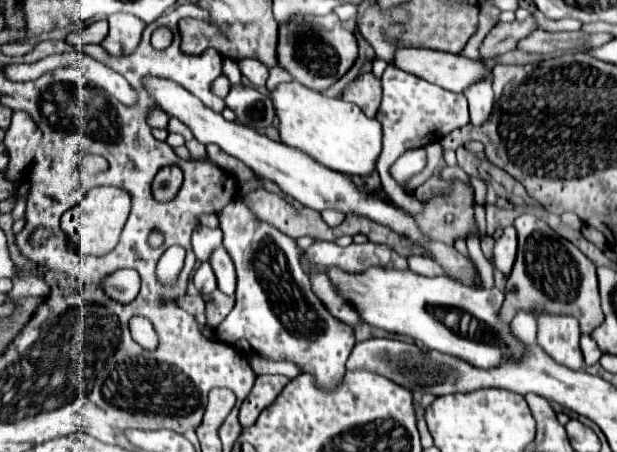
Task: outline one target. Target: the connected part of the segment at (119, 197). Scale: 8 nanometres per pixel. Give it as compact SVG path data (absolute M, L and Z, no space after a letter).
M94 187L84 199L62 215L62 231L68 237L70 249L82 255L104 255L108 253L120 237L120 231L130 213L130 195L116 187Z

